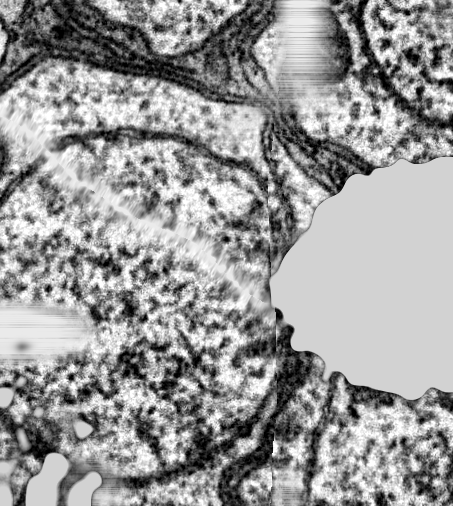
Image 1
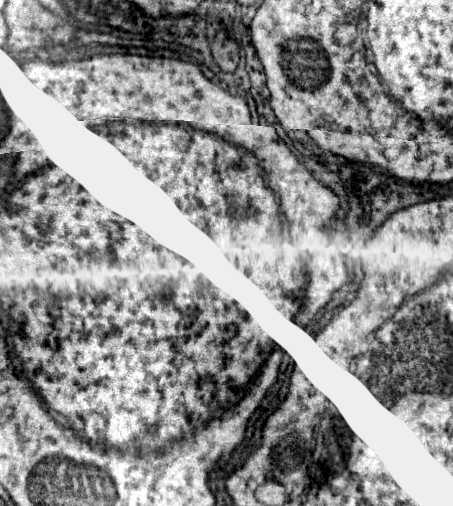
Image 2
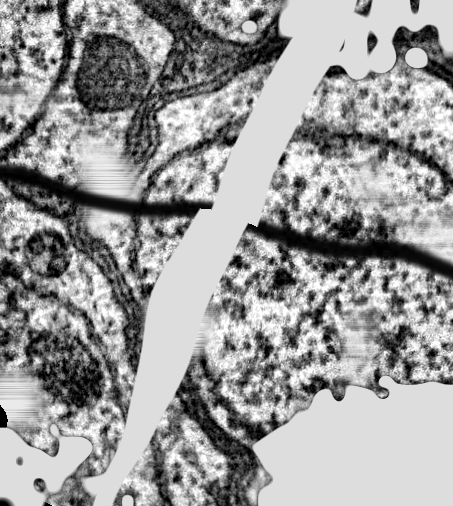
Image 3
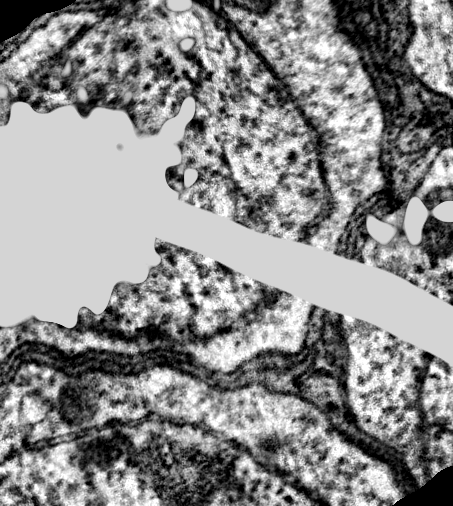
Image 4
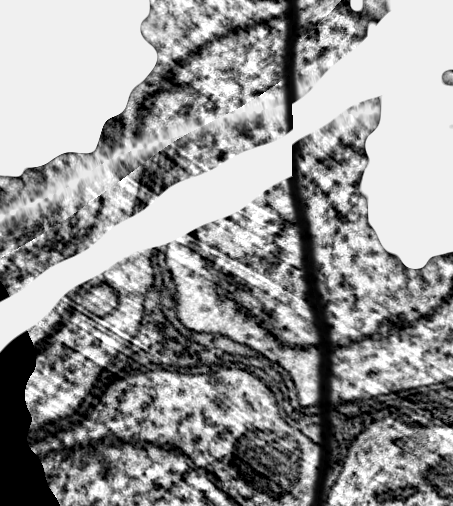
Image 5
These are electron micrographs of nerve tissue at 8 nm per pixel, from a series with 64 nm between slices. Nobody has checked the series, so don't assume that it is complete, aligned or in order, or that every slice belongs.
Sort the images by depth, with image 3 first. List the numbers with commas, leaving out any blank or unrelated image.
3, 1, 5, 4, 2

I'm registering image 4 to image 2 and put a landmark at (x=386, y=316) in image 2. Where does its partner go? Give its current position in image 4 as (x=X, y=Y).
(x=211, y=424)

